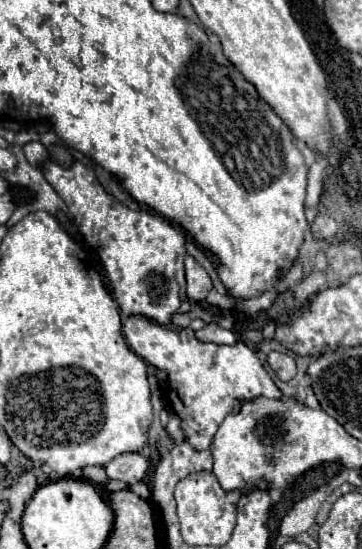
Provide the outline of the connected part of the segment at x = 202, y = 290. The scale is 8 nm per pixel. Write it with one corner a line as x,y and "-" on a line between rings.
187,255
185,259
185,275
187,275
187,297
193,301
203,301
207,293
213,289
213,283
207,271
191,255

